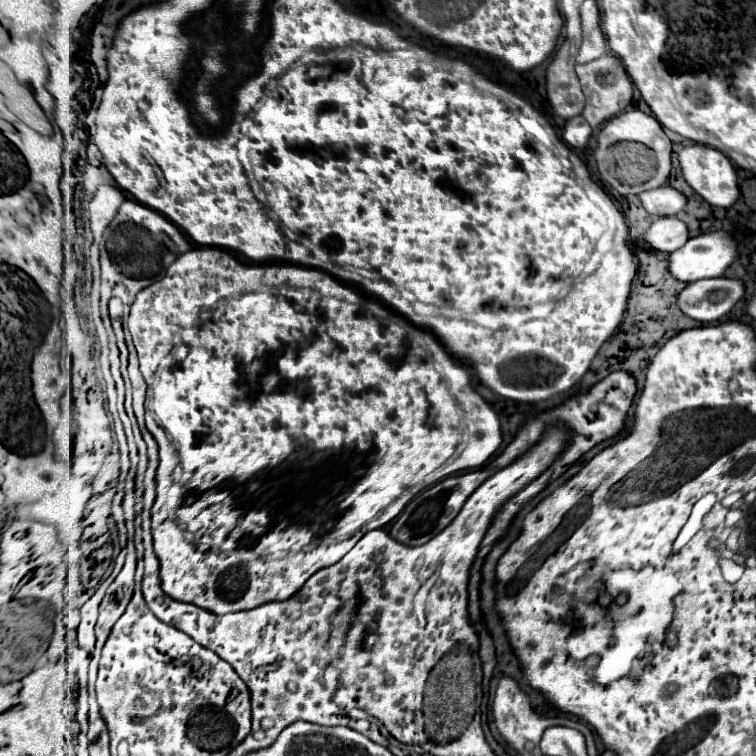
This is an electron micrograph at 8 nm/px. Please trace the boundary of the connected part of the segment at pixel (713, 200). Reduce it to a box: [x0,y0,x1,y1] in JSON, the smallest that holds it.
[678,145,740,207]

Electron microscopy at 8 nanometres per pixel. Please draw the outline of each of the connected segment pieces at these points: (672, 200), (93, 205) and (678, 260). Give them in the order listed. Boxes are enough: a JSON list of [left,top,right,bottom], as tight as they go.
[[638,187,686,217],[88,185,124,223],[668,231,736,283]]

